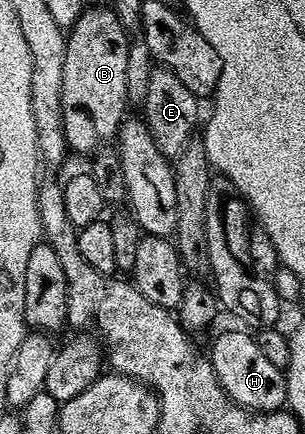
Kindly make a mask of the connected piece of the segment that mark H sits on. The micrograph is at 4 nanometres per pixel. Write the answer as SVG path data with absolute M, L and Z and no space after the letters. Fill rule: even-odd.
M229 330L221 333L213 342L209 357L217 380L229 397L242 408L257 412L282 409L286 403L286 380L284 371L272 365L258 346L254 335L248 331Z

